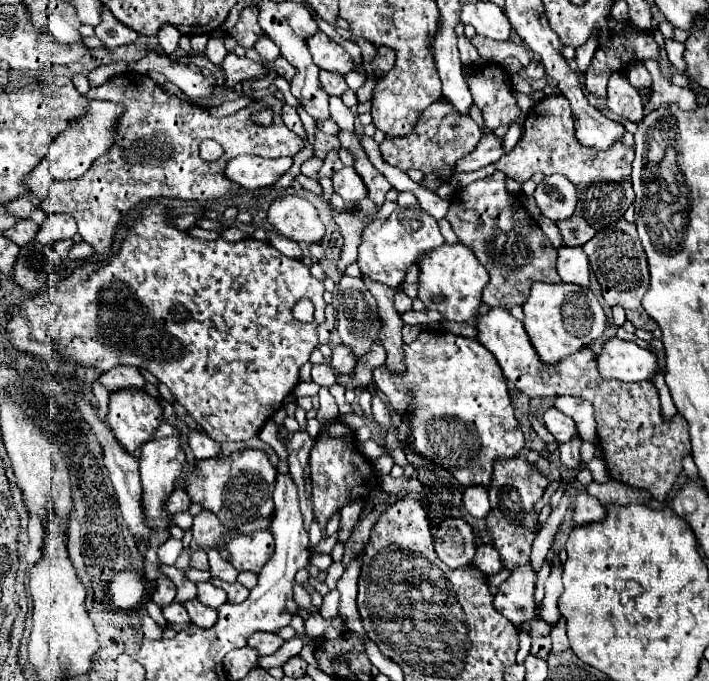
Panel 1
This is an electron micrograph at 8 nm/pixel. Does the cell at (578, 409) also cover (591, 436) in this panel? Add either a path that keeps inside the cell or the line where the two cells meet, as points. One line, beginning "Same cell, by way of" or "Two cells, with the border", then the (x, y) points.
Same cell, by way of (587, 427)

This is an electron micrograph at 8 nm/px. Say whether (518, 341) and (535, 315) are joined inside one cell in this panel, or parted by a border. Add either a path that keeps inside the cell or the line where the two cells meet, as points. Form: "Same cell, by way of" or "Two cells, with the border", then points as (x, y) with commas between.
Two cells, with the border (523, 323), (525, 331), (529, 336), (530, 344), (533, 344), (538, 356), (546, 364), (551, 364)

